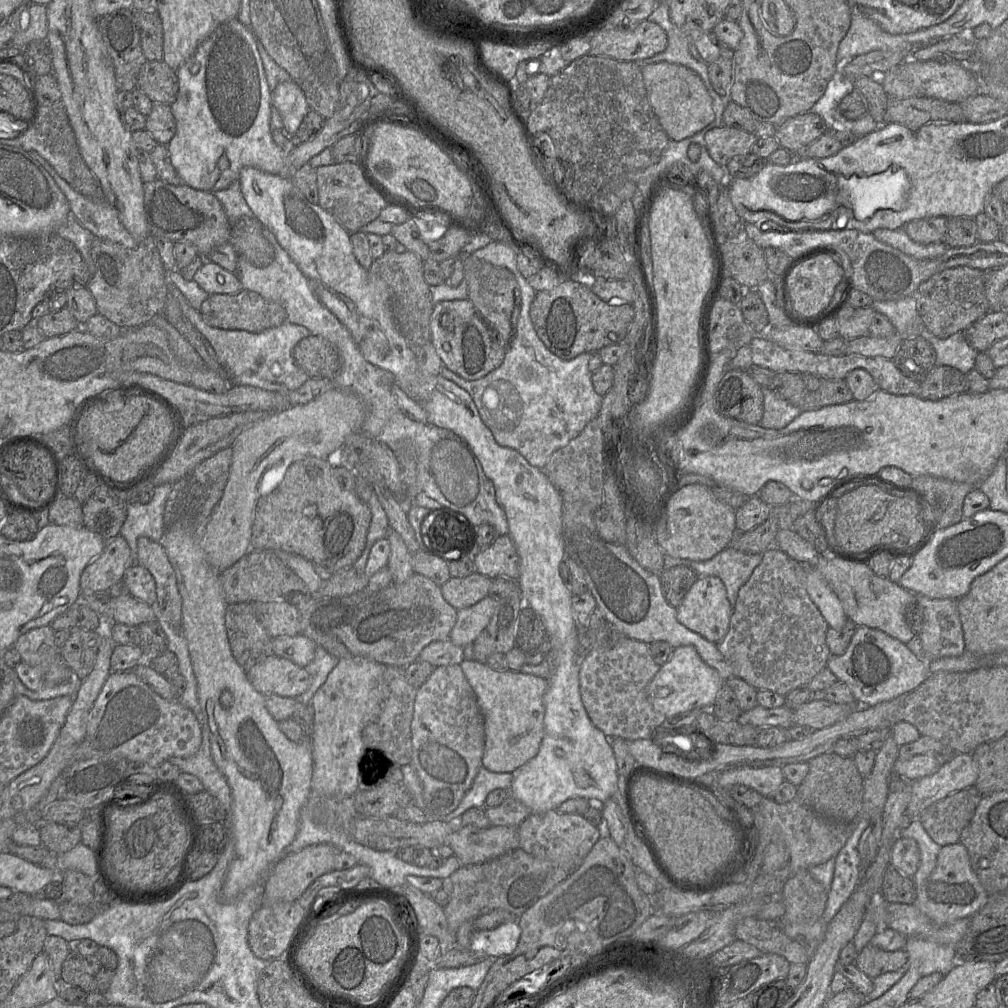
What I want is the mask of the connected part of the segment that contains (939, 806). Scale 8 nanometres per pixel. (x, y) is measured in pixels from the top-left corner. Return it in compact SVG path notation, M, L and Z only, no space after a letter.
M974 786L968 787L930 805L920 814L920 822L941 847L956 844L981 799L982 795Z

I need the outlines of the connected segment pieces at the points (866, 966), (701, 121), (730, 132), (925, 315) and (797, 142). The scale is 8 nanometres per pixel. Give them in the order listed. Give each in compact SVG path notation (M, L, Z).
M869 943L859 952L856 965L868 977L874 979L881 974L899 970L907 962L905 949L885 951Z
M668 62L648 64L641 70L652 109L671 140L690 138L714 121L713 100L696 72Z
M726 125L715 127L705 135L707 150L711 158L724 168L733 157L751 153L757 139L755 133Z
M968 266L948 268L922 282L914 293L919 314L926 328L938 338L963 332L989 311L984 271Z
M808 111L776 125L775 138L781 147L793 156L798 156L826 131L827 126L823 118Z

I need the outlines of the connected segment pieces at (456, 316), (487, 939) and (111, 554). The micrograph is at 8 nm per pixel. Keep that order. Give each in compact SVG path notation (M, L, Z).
M469 299L441 301L434 305L430 319L431 343L443 364L466 380L478 380L498 368L508 348Z
M517 919L492 930L474 931L470 949L481 958L498 958L516 949L520 935L521 928Z
M118 535L106 542L102 553L94 558L82 571L80 577L81 593L108 592L121 581L125 570L132 564L130 547Z

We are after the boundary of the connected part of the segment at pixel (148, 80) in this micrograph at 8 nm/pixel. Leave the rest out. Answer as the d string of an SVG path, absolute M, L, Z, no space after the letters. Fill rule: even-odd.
M147 60L139 73L137 88L154 103L164 103L171 106L178 96L179 80L176 71L164 60Z

